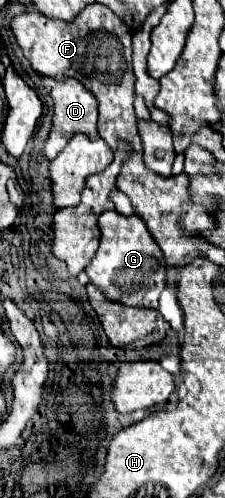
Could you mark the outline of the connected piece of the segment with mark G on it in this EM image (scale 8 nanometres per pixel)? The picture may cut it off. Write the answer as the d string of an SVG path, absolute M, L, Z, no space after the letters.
M103 211L99 215L101 243L97 255L87 265L89 279L103 289L111 301L123 301L127 305L147 305L157 309L159 293L167 287L167 265L157 241L147 229L145 221L137 215L121 215L117 211Z

